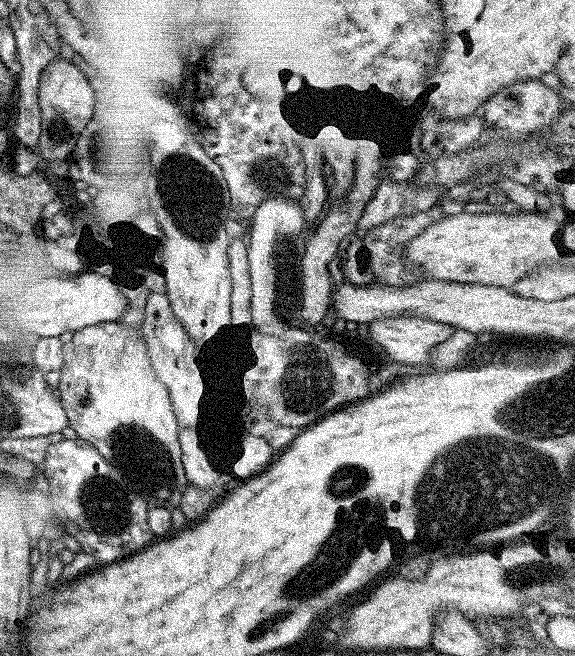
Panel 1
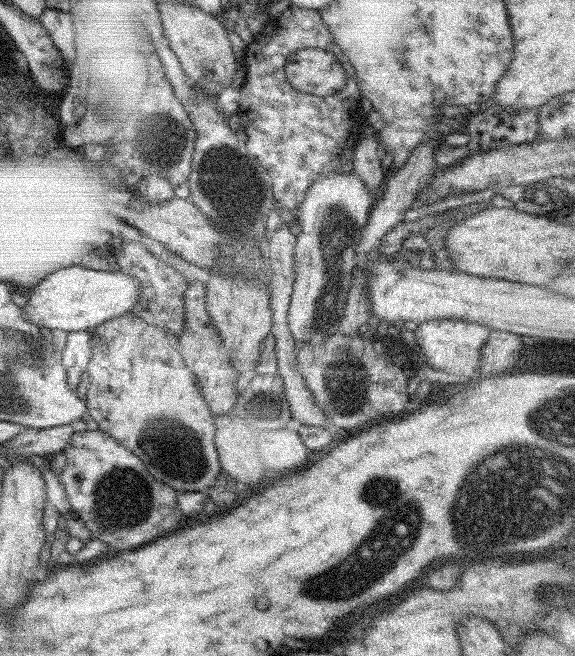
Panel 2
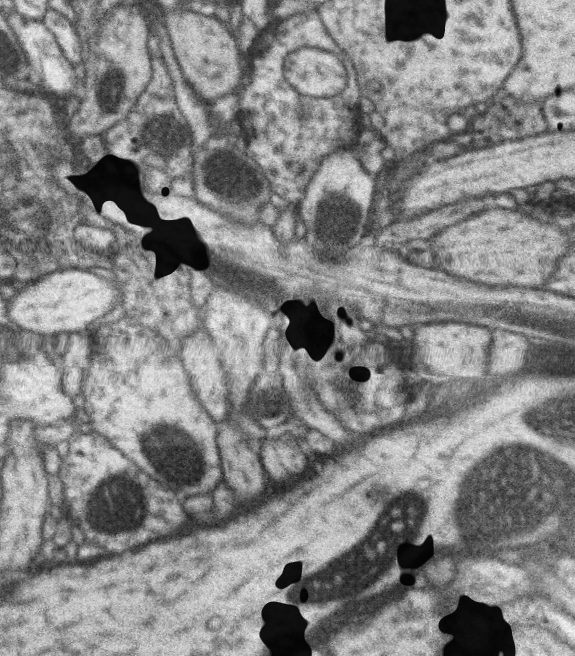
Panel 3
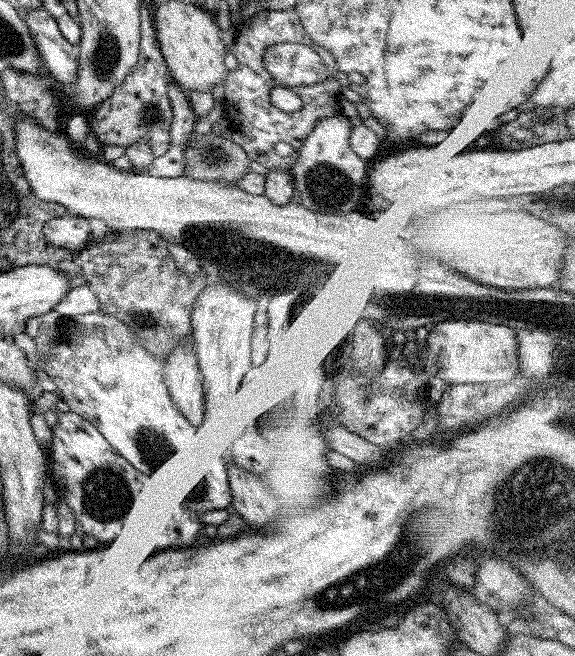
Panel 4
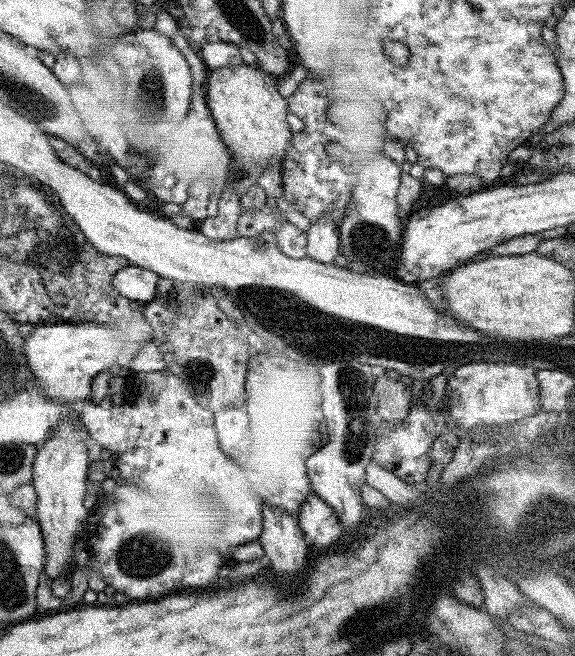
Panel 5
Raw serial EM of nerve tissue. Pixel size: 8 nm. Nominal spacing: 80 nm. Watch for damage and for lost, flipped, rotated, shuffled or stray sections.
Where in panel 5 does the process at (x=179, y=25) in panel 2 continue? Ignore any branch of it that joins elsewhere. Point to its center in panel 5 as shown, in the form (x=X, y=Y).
(x=245, y=103)

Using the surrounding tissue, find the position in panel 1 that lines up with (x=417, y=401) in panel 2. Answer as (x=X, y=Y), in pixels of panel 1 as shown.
(x=380, y=391)

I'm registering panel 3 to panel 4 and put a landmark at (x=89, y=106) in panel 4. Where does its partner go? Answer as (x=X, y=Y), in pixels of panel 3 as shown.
(x=100, y=124)

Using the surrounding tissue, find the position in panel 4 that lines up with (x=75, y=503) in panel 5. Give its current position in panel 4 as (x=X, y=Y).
(x=28, y=436)

